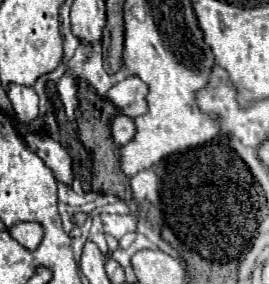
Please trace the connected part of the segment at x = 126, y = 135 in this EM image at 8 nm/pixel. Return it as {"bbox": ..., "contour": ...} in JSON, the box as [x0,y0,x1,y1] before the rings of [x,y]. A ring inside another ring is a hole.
{"bbox":[112,112,136,146],"contour":[[[118,112],[114,118],[112,118],[112,138],[118,146],[126,144],[132,140],[136,132],[136,126],[134,126],[134,120],[130,116],[124,116],[122,112]]]}

